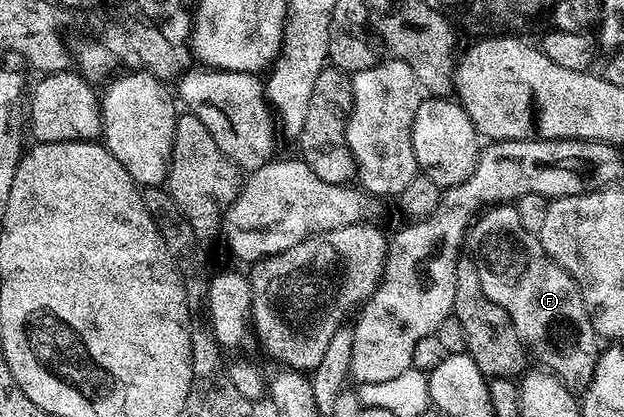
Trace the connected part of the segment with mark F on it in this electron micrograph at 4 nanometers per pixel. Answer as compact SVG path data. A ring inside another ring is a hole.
M490 205L480 212L472 220L471 226L467 232L467 251L468 254L475 261L477 266L477 272L479 273L479 285L483 285L483 293L487 293L487 297L491 297L491 301L495 301L495 305L499 305L503 309L507 309L507 317L511 317L511 321L515 325L515 333L519 333L521 342L525 344L526 348L538 359L540 366L546 371L552 371L558 379L564 383L565 388L568 391L574 393L584 392L585 388L588 387L589 381L595 371L595 365L597 364L597 357L599 354L599 336L596 329L593 327L591 317L587 313L587 305L583 301L581 296L581 290L579 285L572 279L566 271L564 271L557 262L551 258L550 255L543 249L540 238L532 235L527 229L523 229L523 221L519 221L519 213L517 212L516 206L513 205Z

